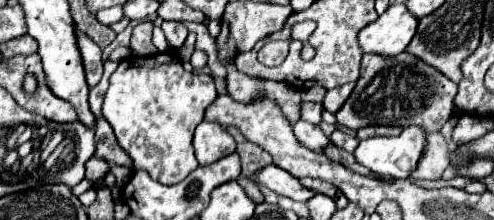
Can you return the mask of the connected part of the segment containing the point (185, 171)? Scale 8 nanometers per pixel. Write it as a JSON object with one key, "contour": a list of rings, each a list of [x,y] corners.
{"contour":[[[169,52],[129,56],[111,74],[103,116],[115,130],[119,146],[133,158],[135,170],[147,170],[151,178],[163,184],[177,184],[199,166],[191,144],[193,130],[215,98],[213,76],[185,72],[181,60]]]}

